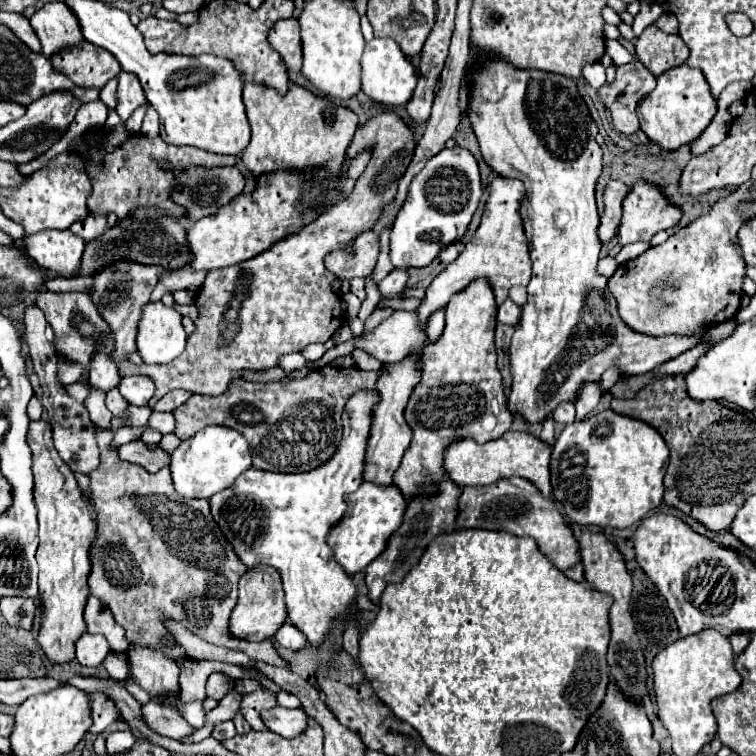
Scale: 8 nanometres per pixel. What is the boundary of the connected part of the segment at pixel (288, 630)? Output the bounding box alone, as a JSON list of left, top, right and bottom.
[274,622,306,650]

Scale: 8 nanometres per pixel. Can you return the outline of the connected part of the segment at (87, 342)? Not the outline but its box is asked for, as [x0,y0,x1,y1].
[36,290,112,364]

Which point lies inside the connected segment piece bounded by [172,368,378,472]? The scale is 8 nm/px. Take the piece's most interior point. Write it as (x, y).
(292, 425)

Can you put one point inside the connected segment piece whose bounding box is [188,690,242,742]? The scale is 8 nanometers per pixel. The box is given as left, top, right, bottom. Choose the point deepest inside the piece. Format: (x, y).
(227, 707)

